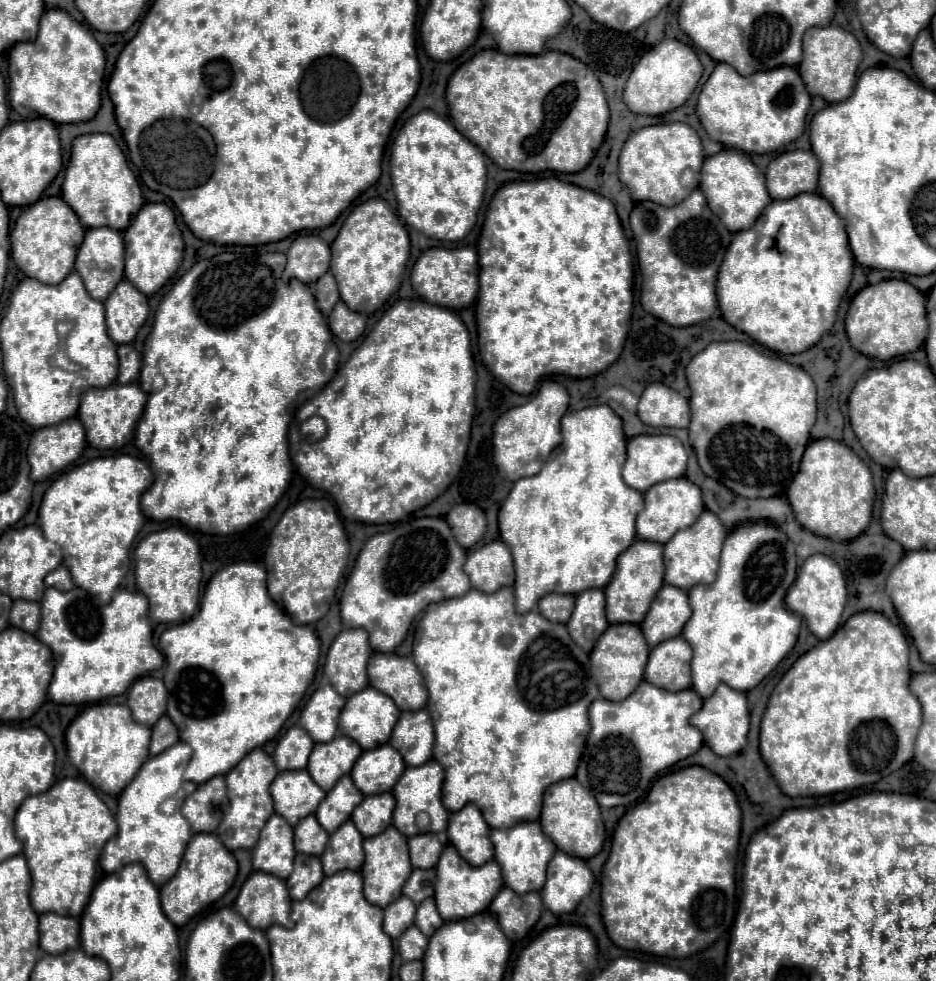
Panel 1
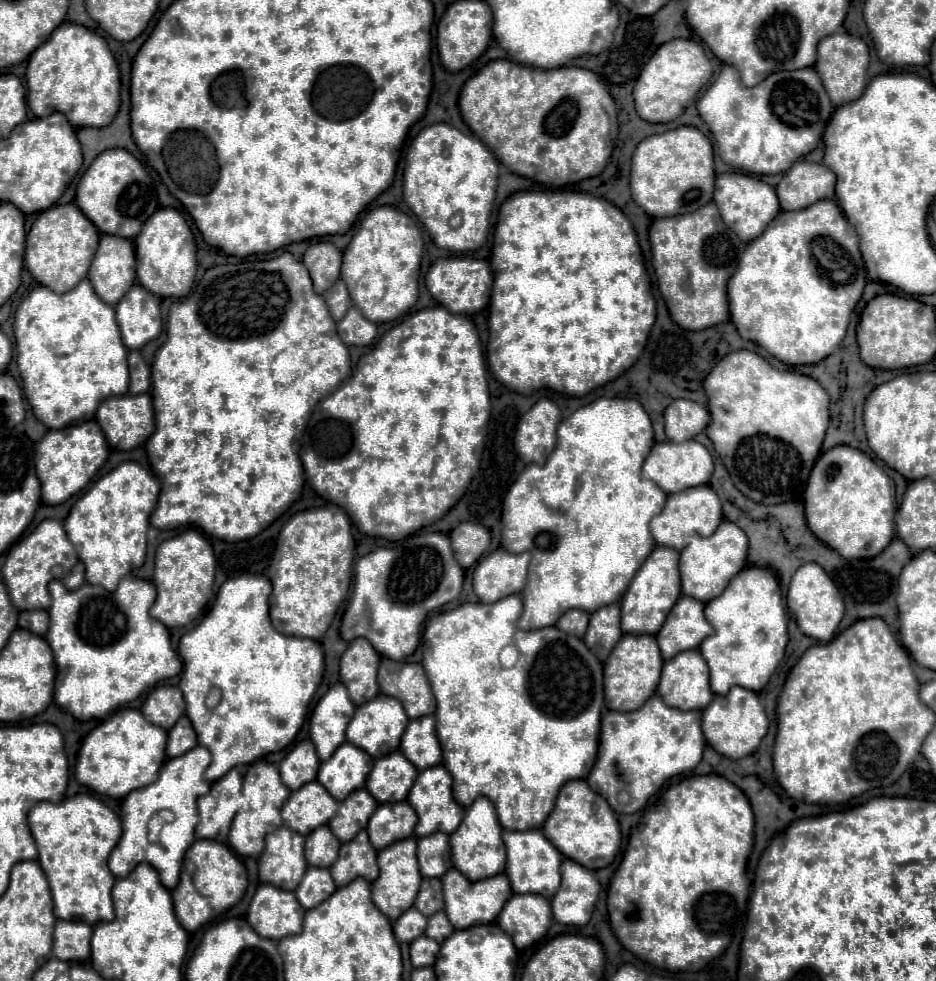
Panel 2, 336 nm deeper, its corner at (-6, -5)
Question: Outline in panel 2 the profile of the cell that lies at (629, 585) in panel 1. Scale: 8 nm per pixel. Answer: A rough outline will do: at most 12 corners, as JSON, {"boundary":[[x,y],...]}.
{"boundary":[[656,546],[620,606],[622,632],[656,634],[680,598],[678,552]]}

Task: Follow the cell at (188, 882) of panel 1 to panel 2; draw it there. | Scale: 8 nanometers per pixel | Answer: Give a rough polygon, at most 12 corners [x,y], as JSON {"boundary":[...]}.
{"boundary":[[226,844],[186,850],[174,910],[196,932],[244,896],[246,868]]}

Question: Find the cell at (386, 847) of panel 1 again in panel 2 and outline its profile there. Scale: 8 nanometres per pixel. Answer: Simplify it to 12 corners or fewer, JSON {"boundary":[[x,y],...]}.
{"boundary":[[416,838],[378,852],[372,902],[392,922],[412,908],[422,876]]}

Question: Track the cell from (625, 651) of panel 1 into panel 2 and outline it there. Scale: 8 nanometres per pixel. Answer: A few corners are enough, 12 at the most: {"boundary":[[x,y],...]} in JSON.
{"boundary":[[624,634],[604,662],[606,708],[638,710],[660,680],[654,636]]}

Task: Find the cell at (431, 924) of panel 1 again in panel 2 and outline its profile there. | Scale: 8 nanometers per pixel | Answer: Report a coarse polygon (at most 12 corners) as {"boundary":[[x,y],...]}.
{"boundary":[[442,910],[428,918],[428,938],[444,942],[454,928]]}

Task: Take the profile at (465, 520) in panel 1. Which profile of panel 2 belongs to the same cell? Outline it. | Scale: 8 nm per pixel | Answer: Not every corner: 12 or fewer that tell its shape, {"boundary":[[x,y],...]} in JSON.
{"boundary":[[462,522],[450,532],[462,568],[474,566],[490,546],[482,524]]}

